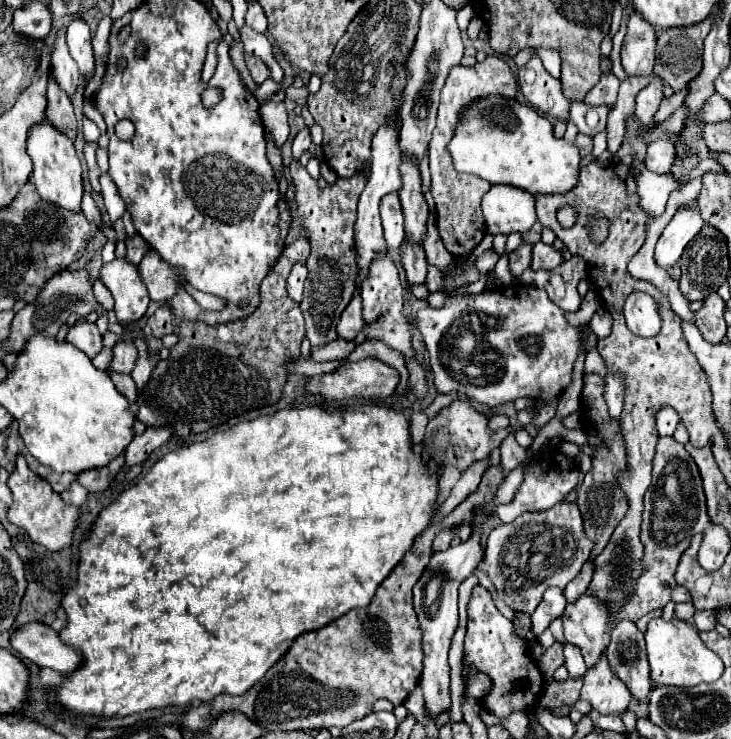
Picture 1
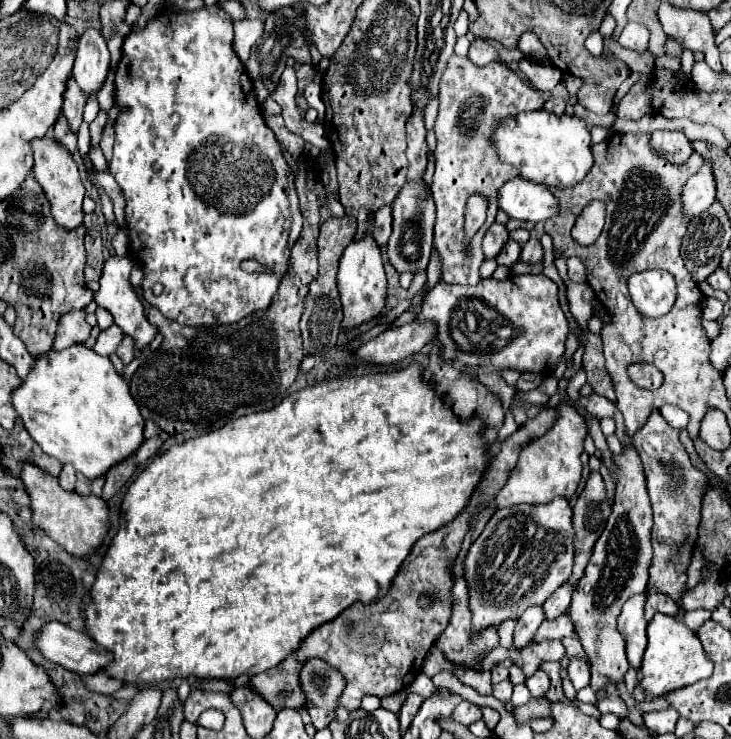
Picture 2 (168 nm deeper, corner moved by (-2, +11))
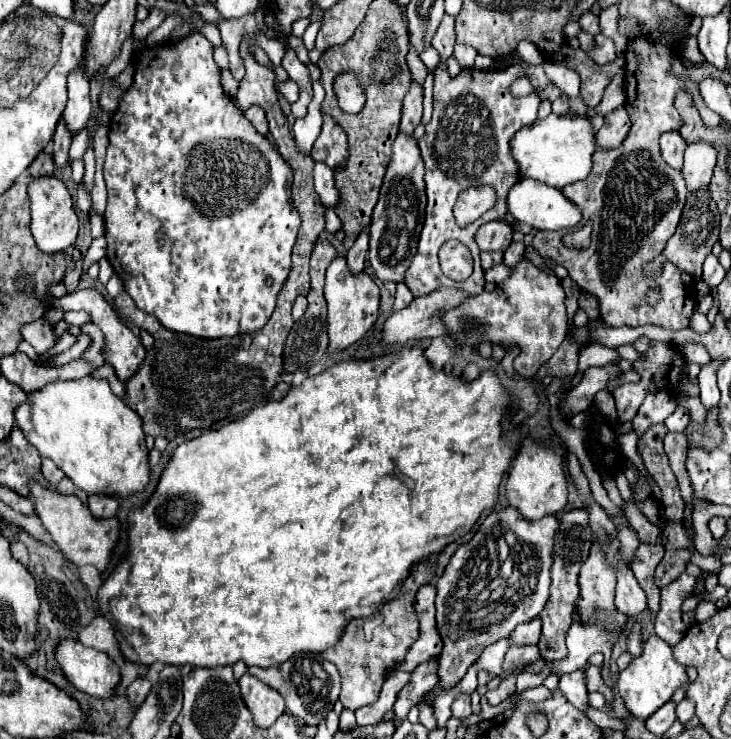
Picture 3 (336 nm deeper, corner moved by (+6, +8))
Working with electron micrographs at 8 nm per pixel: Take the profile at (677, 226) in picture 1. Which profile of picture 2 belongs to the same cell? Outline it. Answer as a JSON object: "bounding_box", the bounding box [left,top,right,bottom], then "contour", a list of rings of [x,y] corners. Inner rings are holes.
{"bounding_box":[681,161,715,221],"contour":[[[705,161],[699,173],[695,173],[683,187],[681,213],[685,221],[691,221],[695,215],[701,215],[713,201],[715,201],[715,179],[713,179],[711,167]]]}

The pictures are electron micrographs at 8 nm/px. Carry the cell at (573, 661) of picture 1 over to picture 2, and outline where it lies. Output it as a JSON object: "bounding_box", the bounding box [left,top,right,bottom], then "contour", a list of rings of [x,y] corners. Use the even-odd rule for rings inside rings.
{"bounding_box":[567,657,589,689],"contour":[[[571,657],[567,671],[569,671],[569,679],[573,681],[575,689],[583,689],[589,685],[589,663],[585,659]]]}

